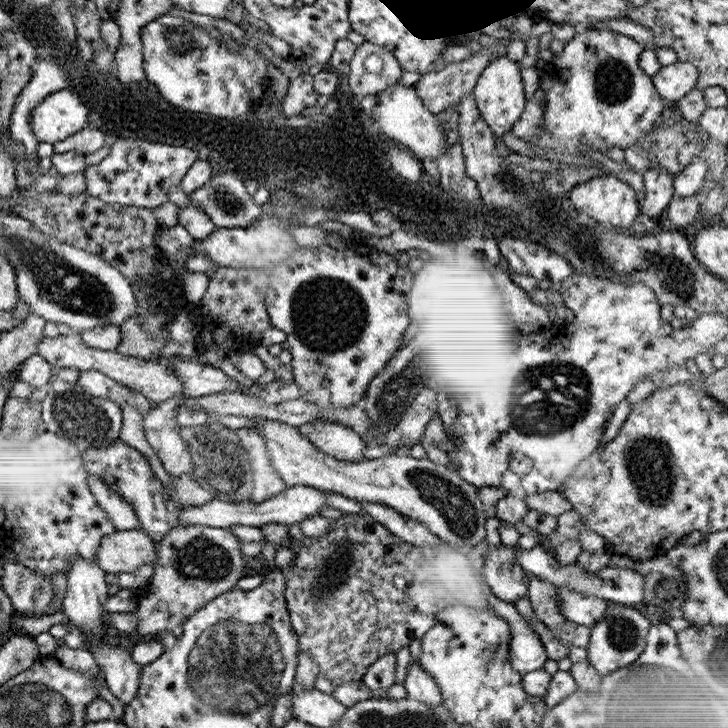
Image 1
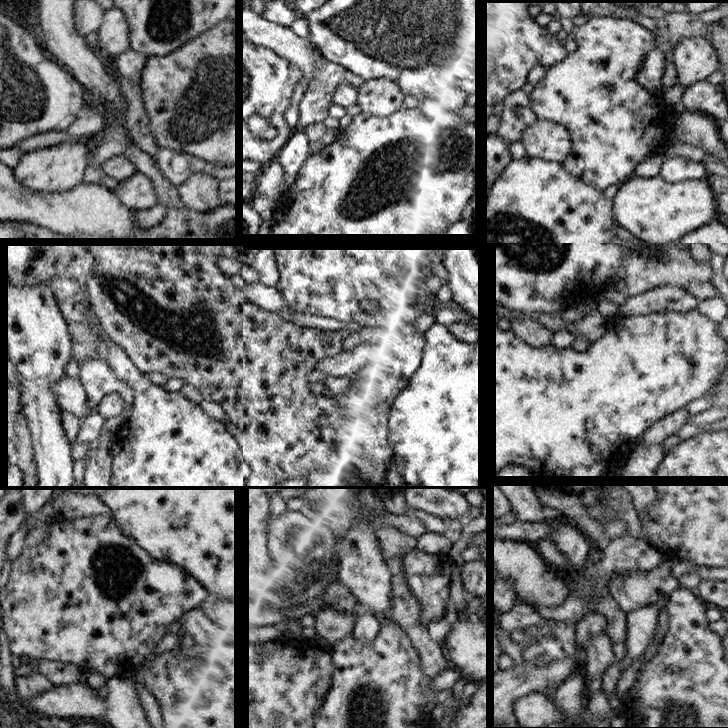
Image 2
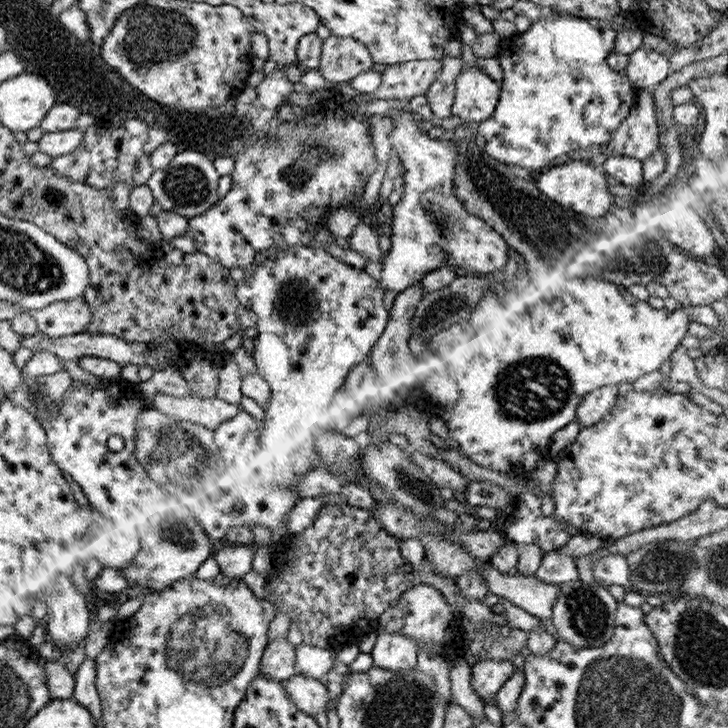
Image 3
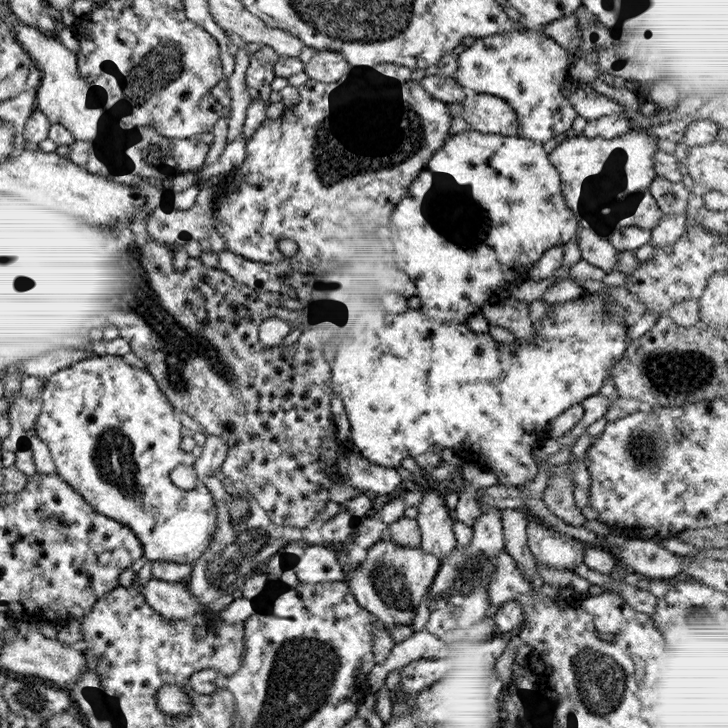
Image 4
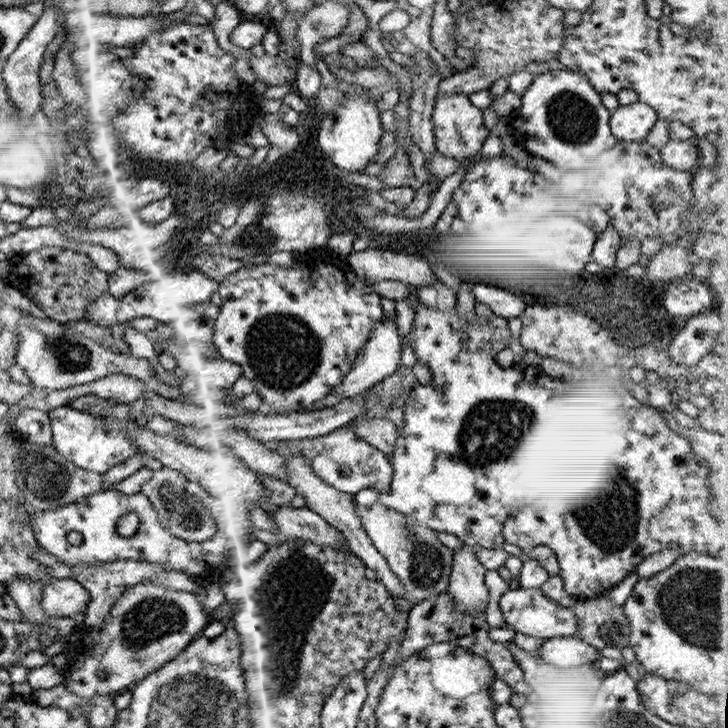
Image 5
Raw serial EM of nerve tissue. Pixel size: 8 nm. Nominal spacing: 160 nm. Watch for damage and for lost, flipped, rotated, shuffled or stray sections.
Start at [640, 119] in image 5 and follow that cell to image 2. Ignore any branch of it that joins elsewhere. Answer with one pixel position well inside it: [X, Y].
[695, 59]

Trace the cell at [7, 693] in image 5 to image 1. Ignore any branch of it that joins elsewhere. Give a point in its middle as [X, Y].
[19, 653]

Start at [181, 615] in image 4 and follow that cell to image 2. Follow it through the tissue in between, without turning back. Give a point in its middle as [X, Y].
[195, 624]

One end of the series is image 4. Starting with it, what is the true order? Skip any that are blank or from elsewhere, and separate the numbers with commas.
4, 2, 3, 1, 5

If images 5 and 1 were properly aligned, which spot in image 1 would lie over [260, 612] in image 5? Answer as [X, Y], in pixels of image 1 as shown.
[312, 575]

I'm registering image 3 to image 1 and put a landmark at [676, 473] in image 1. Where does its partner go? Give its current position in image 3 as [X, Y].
[653, 460]

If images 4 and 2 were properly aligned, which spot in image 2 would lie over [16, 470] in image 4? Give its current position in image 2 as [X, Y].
[65, 513]

